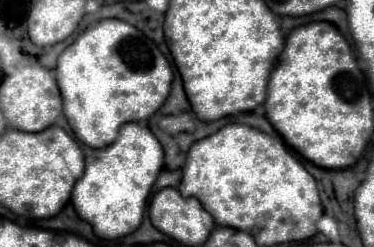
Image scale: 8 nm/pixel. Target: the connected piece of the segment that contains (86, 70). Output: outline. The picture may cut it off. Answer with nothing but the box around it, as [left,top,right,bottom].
[56,20,172,148]

